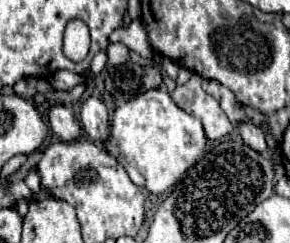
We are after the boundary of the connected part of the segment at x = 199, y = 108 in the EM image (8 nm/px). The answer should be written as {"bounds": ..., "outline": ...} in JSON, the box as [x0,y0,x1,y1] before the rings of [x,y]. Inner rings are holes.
{"bounds":[171,73,233,141],"outline":[[[193,73],[193,77],[185,85],[175,87],[175,91],[171,91],[171,99],[185,113],[197,117],[203,123],[207,139],[215,141],[215,139],[229,135],[233,125],[227,119],[227,115],[223,113],[223,109],[219,107],[219,101],[201,89],[201,81],[203,81],[203,77]]]}

